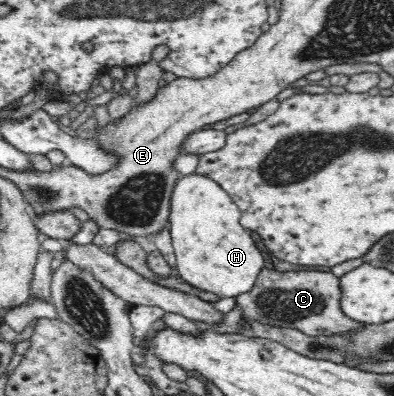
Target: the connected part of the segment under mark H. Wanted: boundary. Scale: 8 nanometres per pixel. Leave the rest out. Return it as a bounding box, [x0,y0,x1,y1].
[168,173,265,297]

